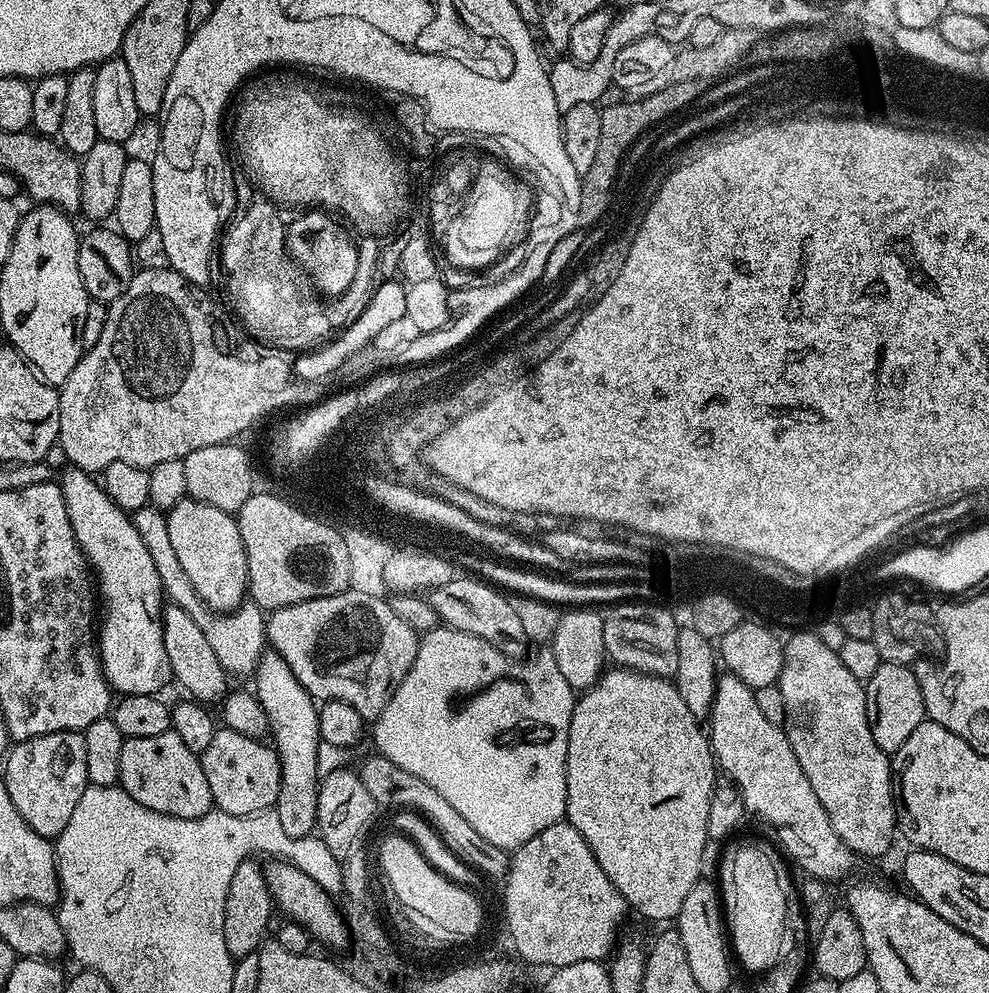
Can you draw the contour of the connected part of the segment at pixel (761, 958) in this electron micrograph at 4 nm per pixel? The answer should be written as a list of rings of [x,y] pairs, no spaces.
[[[732,844],[724,852],[720,860],[720,880],[718,891],[724,909],[726,935],[730,941],[731,951],[735,959],[748,972],[763,974],[779,963],[783,953],[783,930],[786,919],[786,899],[780,877],[781,865],[760,844]]]

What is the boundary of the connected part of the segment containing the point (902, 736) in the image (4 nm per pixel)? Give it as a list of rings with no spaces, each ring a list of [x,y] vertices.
[[[881,662],[878,670],[874,670],[874,678],[864,684],[864,697],[870,734],[874,734],[874,742],[878,742],[883,752],[898,751],[902,742],[926,719],[922,686],[918,686],[916,673],[907,664]]]

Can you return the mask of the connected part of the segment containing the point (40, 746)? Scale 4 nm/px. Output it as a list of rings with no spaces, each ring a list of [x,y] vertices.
[[[79,732],[42,734],[13,743],[6,753],[2,783],[10,794],[10,802],[25,822],[38,834],[49,838],[60,835],[88,787],[86,742]]]

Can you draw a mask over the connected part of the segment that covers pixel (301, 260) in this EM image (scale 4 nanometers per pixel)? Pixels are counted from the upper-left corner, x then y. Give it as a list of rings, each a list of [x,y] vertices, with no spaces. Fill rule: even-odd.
[[[310,210],[291,222],[285,229],[285,248],[289,259],[299,268],[299,271],[312,280],[322,292],[321,295],[335,298],[344,293],[354,280],[357,273],[357,241],[348,234],[349,229],[328,219],[329,215],[322,210]],[[348,231],[348,232],[347,232]],[[303,271],[303,272],[302,272]]]

